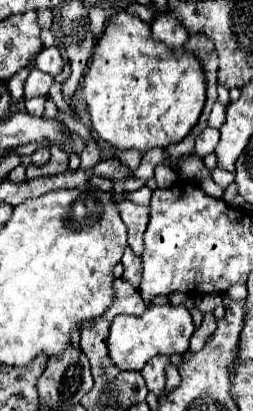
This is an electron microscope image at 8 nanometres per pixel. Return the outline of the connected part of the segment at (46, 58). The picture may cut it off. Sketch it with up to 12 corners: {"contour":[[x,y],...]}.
{"contour":[[57,46],[43,48],[35,66],[47,74],[63,70],[63,54]]}

